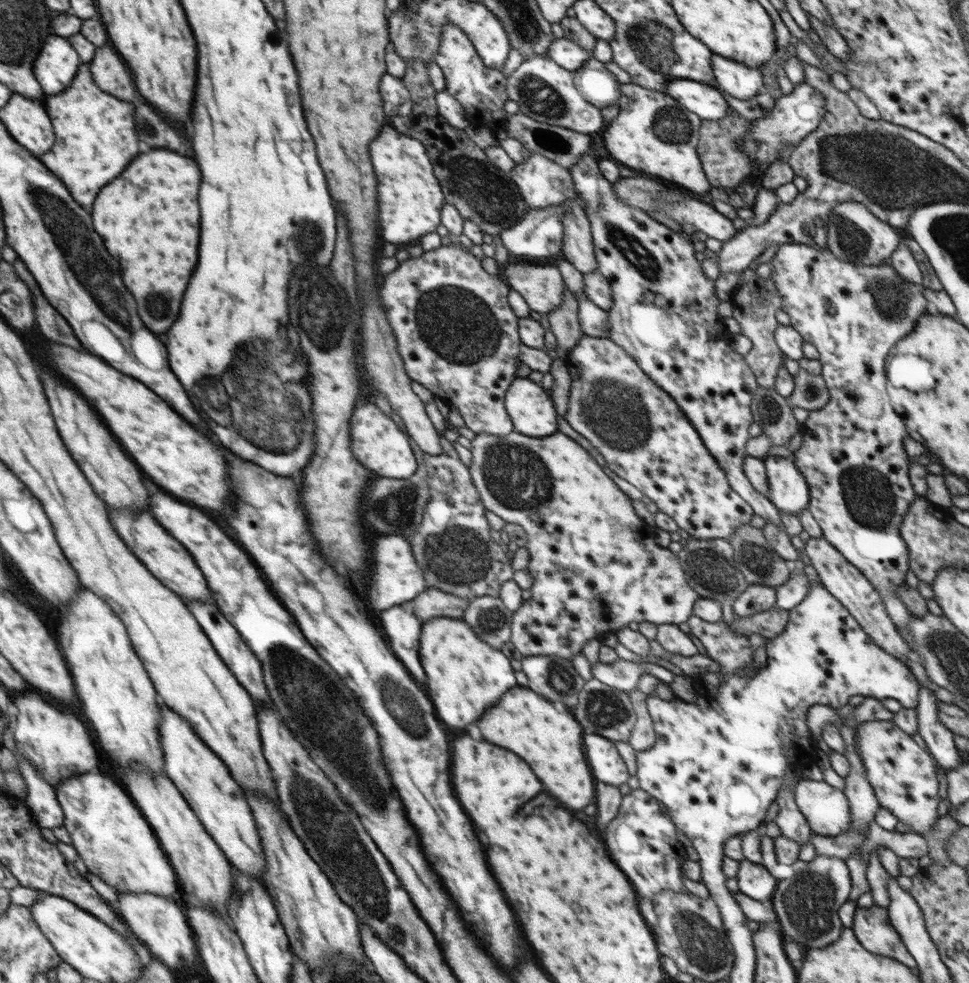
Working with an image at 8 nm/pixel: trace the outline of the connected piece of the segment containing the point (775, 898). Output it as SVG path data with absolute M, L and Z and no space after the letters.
M816 855L807 867L790 879L780 880L769 904L777 914L783 942L804 944L808 948L822 948L836 942L842 932L838 910L848 901L852 890L850 872L846 861L841 858Z

